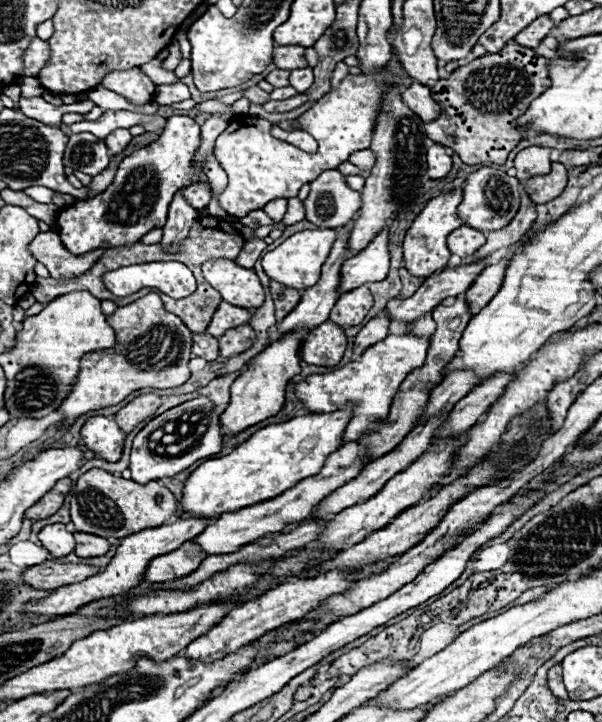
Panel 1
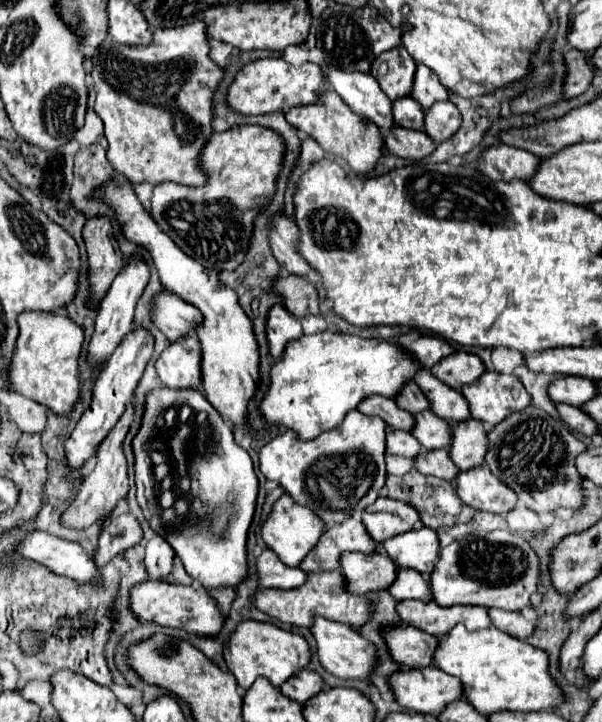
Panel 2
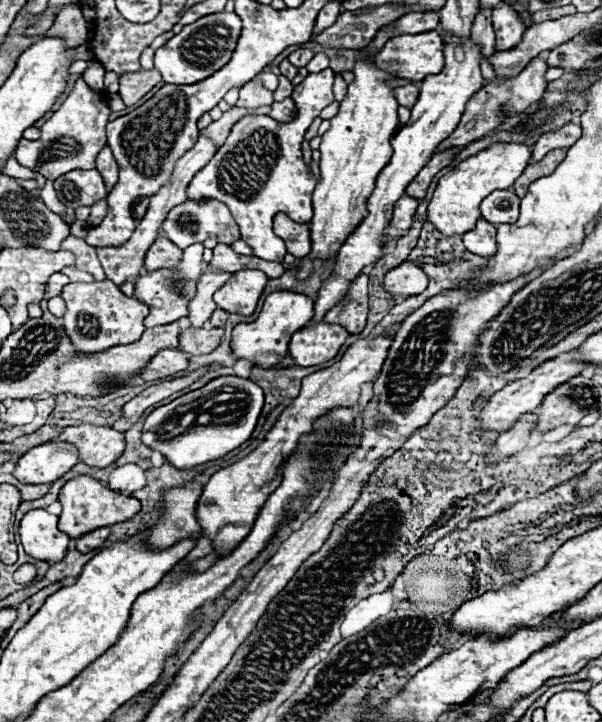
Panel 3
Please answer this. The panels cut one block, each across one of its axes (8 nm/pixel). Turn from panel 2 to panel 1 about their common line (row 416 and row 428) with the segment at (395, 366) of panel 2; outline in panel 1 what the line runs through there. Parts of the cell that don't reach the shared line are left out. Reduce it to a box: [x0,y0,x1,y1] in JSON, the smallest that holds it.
[180,404,352,520]

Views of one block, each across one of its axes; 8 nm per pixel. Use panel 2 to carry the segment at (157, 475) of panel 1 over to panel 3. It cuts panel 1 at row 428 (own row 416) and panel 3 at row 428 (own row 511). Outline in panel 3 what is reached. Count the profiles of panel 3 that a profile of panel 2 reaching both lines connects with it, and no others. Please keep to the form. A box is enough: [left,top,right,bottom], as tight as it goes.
[142,376,264,470]

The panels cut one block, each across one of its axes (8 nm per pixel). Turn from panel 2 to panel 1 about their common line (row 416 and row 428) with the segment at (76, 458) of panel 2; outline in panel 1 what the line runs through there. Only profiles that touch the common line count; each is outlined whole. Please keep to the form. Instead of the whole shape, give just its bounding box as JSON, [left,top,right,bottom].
[80,416,126,462]

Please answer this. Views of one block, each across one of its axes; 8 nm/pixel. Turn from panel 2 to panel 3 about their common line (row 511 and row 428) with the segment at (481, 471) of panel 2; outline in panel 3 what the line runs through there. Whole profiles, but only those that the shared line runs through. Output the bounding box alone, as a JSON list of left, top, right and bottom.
[478,352,586,432]

